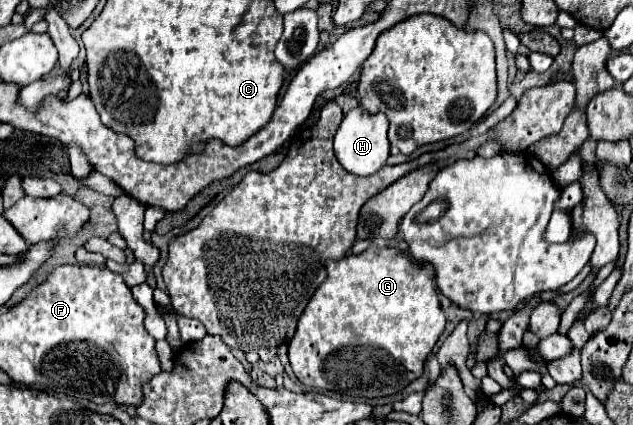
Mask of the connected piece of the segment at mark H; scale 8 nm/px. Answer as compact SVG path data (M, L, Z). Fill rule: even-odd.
M356 106L350 110L342 124L338 126L338 132L334 136L334 154L340 166L344 166L354 176L372 176L378 172L390 154L390 142L388 142L388 118L384 114L368 114L362 106Z

